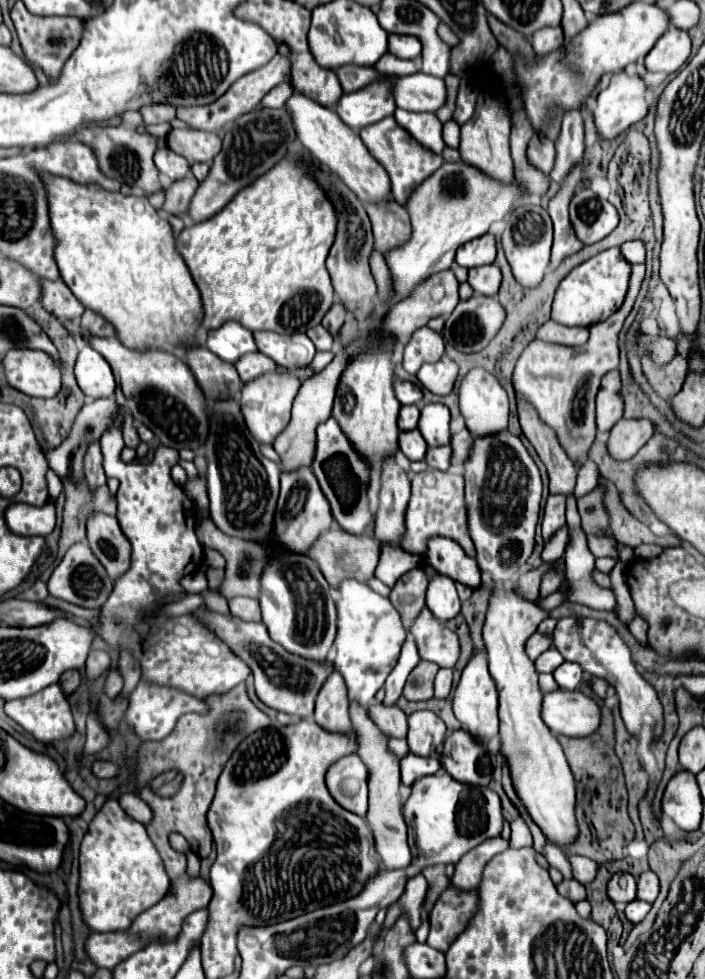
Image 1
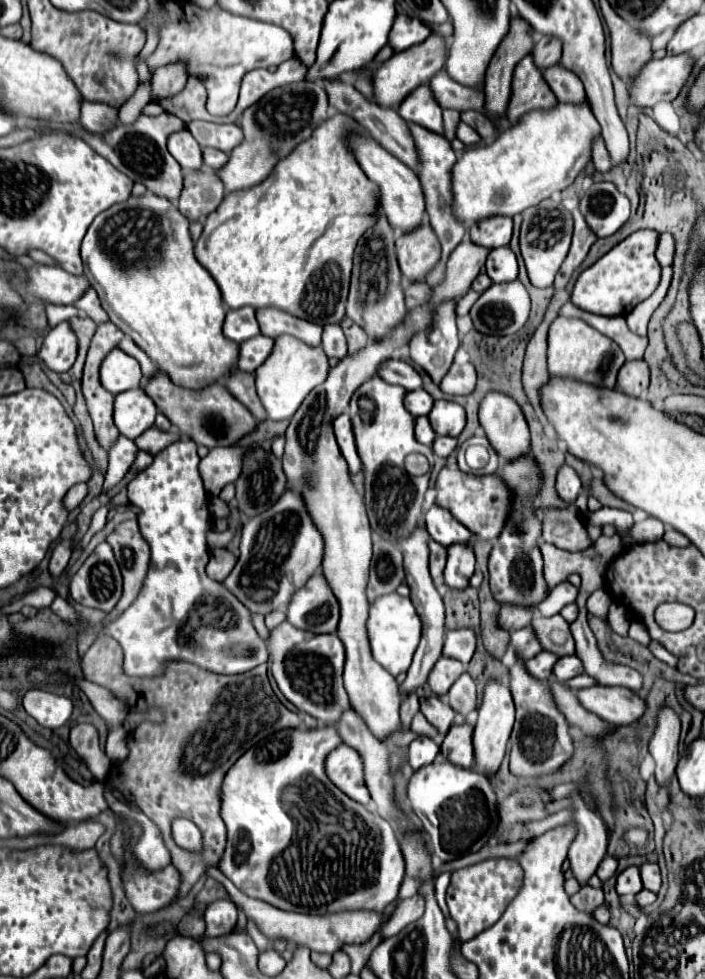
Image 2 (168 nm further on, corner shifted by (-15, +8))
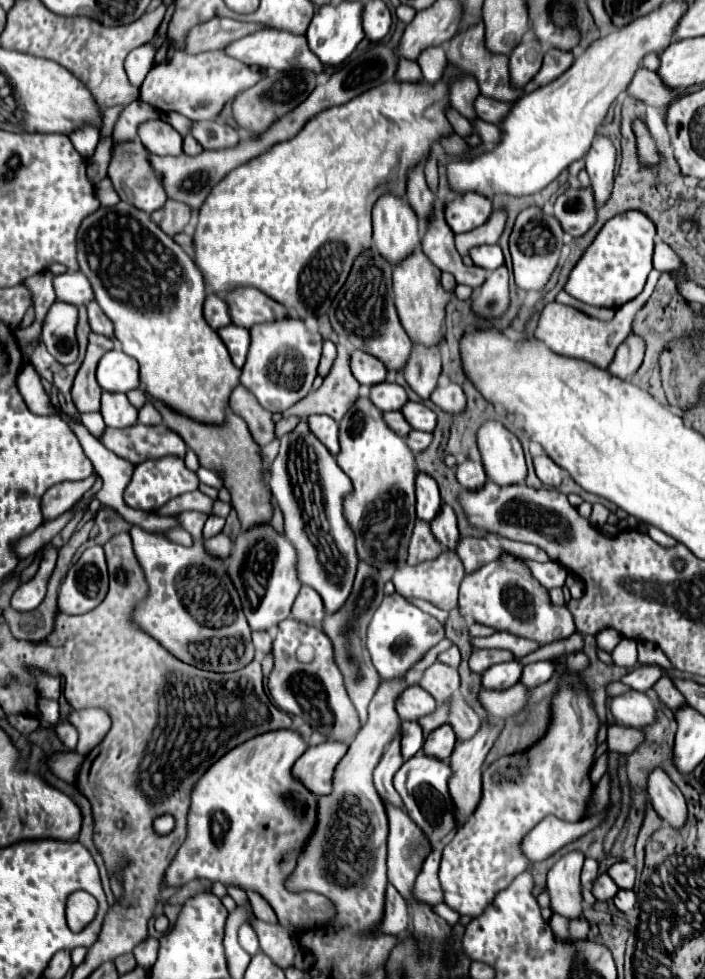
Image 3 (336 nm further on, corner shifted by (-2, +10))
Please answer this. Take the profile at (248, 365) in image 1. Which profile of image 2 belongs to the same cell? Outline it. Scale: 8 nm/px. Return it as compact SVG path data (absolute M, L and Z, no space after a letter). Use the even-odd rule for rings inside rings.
M259 335L255 339L247 339L247 343L241 343L237 367L241 371L253 373L269 357L271 349L273 349L273 341L267 339L265 335Z

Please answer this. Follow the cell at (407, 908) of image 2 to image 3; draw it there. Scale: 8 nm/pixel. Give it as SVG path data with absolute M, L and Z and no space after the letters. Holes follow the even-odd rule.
M441 841L433 847L428 859L424 861L424 867L420 871L420 875L416 877L414 889L412 889L412 901L414 903L428 903L428 905L436 905L442 901L442 889L440 889L440 881L438 881L438 867L442 858L442 851L449 842Z

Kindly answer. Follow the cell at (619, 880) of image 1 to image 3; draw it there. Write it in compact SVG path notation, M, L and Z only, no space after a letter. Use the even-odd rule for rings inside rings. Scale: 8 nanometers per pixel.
M602 873L602 875L596 879L592 893L594 893L596 899L608 901L608 899L612 899L612 897L618 893L618 887L614 885L614 879L612 879L608 873Z

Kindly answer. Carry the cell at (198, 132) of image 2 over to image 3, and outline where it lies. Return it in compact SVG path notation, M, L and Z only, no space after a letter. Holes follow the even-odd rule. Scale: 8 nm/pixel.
M194 121L190 127L190 135L194 135L204 149L212 151L236 147L240 141L238 131L222 121Z

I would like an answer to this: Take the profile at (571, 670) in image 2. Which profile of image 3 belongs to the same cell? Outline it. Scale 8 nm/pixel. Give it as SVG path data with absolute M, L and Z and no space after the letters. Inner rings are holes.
M536 661L524 667L520 683L524 683L526 687L538 687L548 679L552 679L554 673L556 673L556 665L552 661Z

